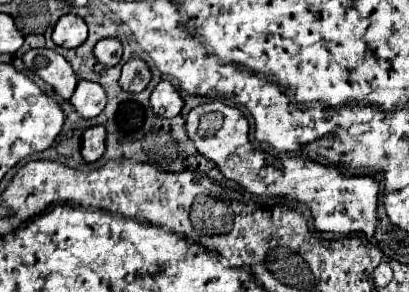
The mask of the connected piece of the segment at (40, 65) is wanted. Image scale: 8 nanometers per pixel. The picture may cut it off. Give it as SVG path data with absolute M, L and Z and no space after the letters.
M36 48L26 52L22 56L22 62L30 72L38 74L42 80L52 84L62 98L68 100L74 94L78 86L78 76L62 54L46 48Z

